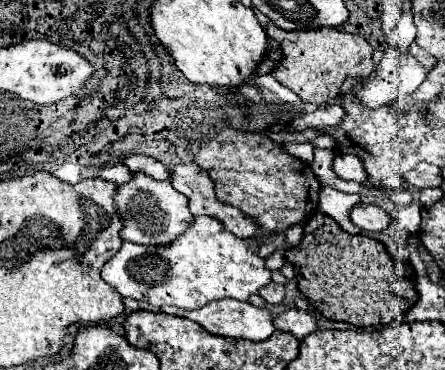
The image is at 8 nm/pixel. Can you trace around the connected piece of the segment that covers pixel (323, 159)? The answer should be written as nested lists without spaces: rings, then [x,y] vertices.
[[[322,148],[314,150],[314,162],[310,164],[310,168],[318,176],[318,180],[322,182],[322,186],[332,186],[332,188],[338,188],[342,192],[356,192],[356,194],[360,194],[362,192],[360,184],[357,182],[344,182],[344,180],[340,180],[334,174],[334,170],[332,170],[332,158],[334,158],[332,150],[322,150]]]

